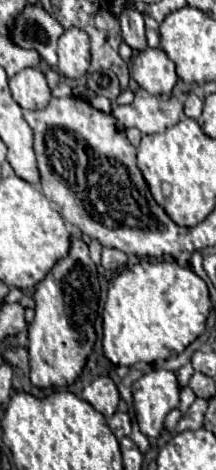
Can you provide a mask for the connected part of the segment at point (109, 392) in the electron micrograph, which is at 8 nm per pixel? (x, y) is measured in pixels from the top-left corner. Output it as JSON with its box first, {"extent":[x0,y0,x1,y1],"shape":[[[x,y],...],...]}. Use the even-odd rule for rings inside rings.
{"extent":[81,376,119,418],"shape":[[[109,376],[97,378],[93,380],[83,392],[81,392],[81,400],[89,402],[97,412],[101,412],[105,418],[111,418],[117,410],[119,404],[119,390],[115,386],[115,382]]]}

